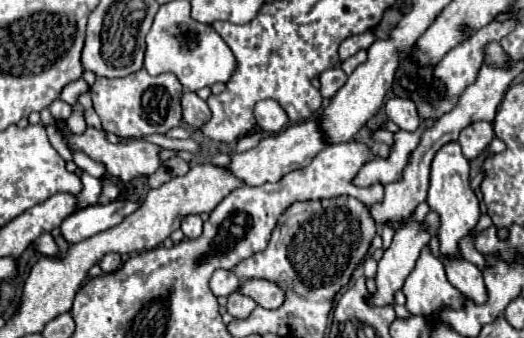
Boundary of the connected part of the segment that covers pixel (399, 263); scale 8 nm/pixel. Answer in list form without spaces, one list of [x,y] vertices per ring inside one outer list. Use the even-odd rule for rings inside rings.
[[[402,221],[402,227],[396,231],[390,249],[384,251],[384,257],[378,263],[378,291],[376,295],[370,295],[374,305],[394,305],[394,293],[402,289],[406,277],[410,275],[420,257],[420,251],[426,247],[430,237],[430,231],[422,229],[422,221]]]

